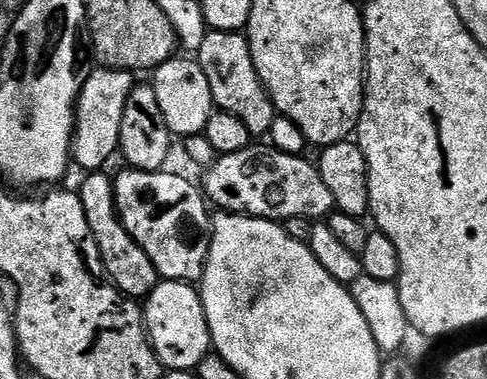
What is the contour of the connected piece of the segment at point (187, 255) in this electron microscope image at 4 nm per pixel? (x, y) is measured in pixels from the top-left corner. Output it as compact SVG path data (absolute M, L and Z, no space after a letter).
M123 168L114 177L115 208L126 231L133 236L146 255L153 261L154 268L166 281L198 283L203 276L211 247L211 212L202 189L179 174L167 174L163 170L132 170Z

